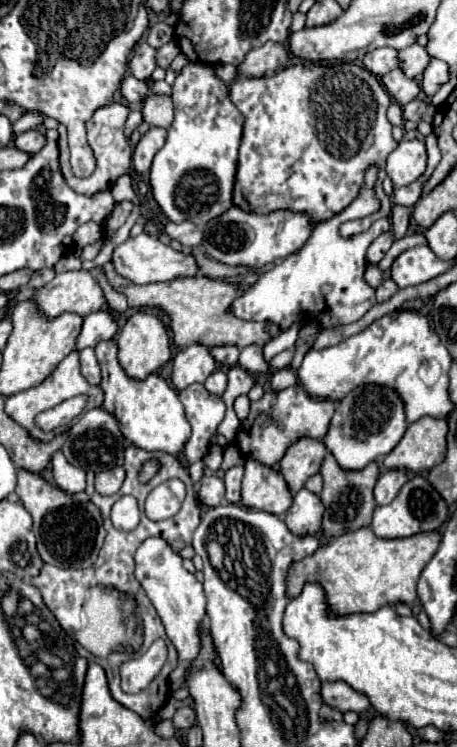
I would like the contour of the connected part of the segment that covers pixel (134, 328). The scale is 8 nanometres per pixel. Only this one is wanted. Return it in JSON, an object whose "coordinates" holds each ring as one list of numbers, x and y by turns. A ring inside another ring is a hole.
{"coordinates":[[143,310,135,312,127,320,127,324,123,326,123,330,117,336,117,348,119,348,121,368,125,370,129,378,135,378,135,380,145,380,149,374,159,372,159,368,171,358,169,336,167,336,163,322,155,314,149,314]]}

